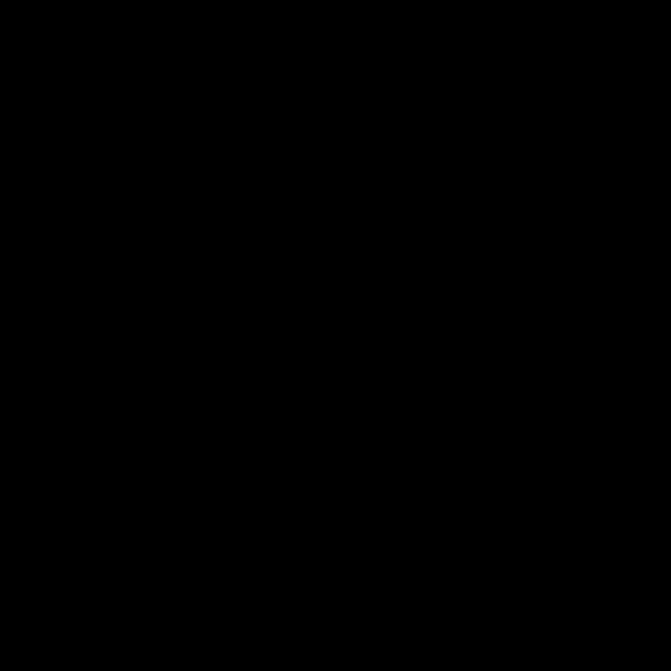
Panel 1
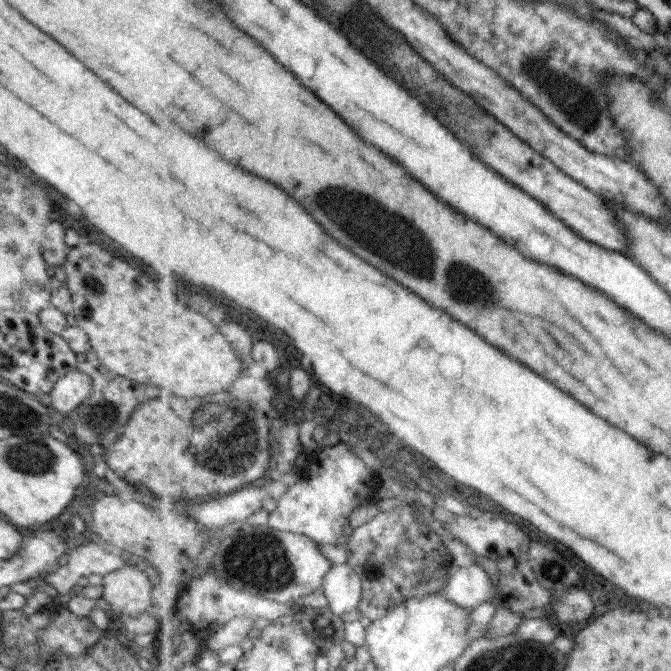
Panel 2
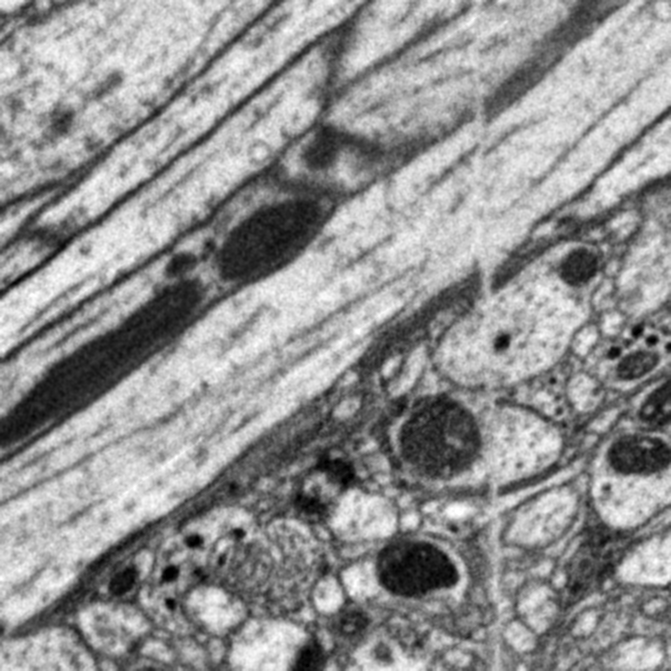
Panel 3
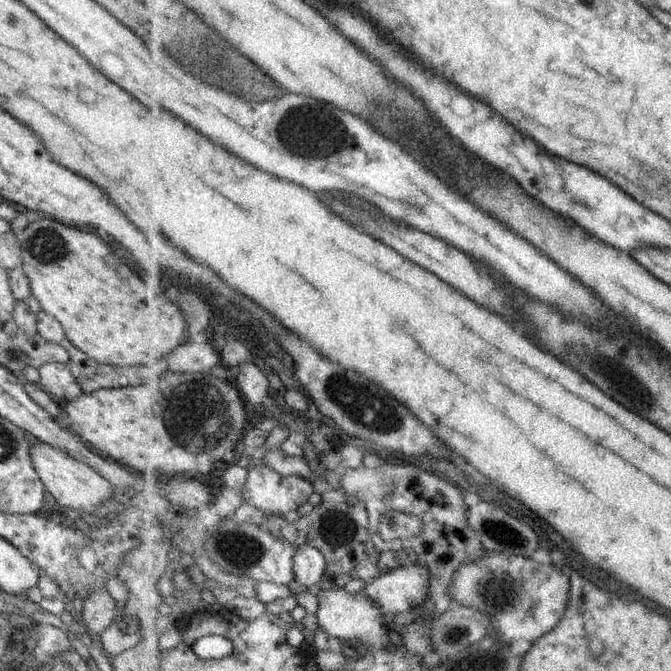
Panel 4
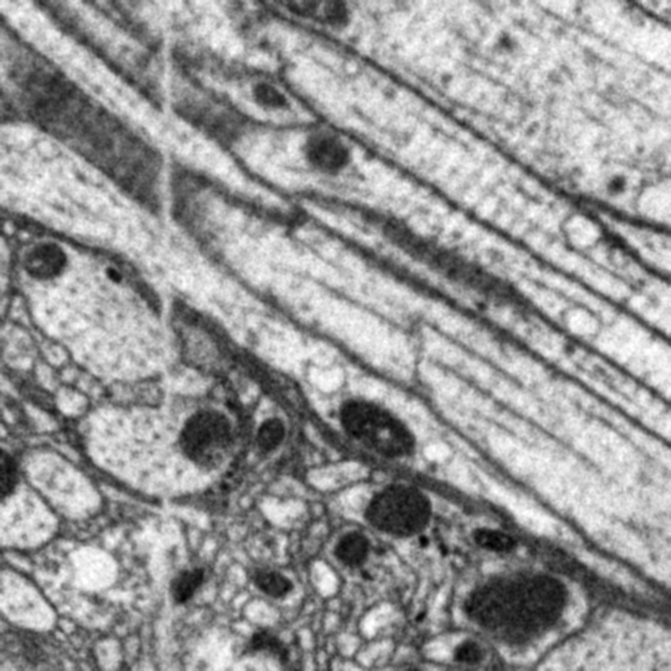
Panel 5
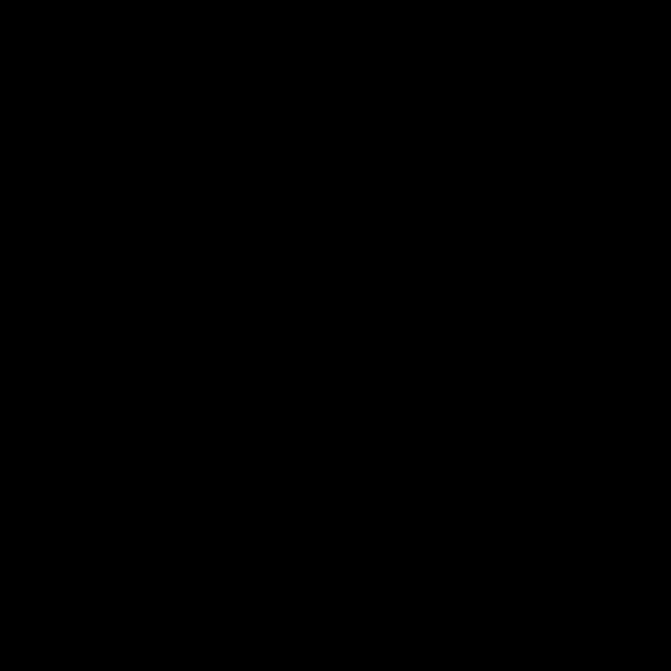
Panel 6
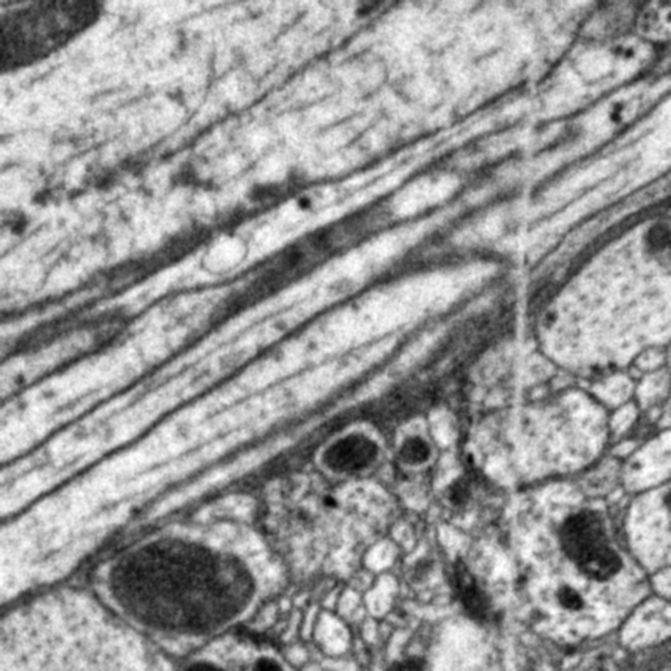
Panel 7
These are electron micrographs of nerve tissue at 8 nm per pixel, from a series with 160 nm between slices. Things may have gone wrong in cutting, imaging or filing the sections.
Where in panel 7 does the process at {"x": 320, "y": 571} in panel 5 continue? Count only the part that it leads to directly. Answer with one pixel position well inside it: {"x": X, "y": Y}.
{"x": 379, "y": 558}

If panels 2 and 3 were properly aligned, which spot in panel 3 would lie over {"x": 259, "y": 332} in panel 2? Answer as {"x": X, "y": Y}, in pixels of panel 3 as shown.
{"x": 394, "y": 337}

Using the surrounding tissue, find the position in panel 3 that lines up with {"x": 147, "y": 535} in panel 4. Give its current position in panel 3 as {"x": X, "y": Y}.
{"x": 497, "y": 556}

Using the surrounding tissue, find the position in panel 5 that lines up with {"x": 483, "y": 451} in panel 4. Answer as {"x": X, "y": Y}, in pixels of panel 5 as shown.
{"x": 499, "y": 467}

